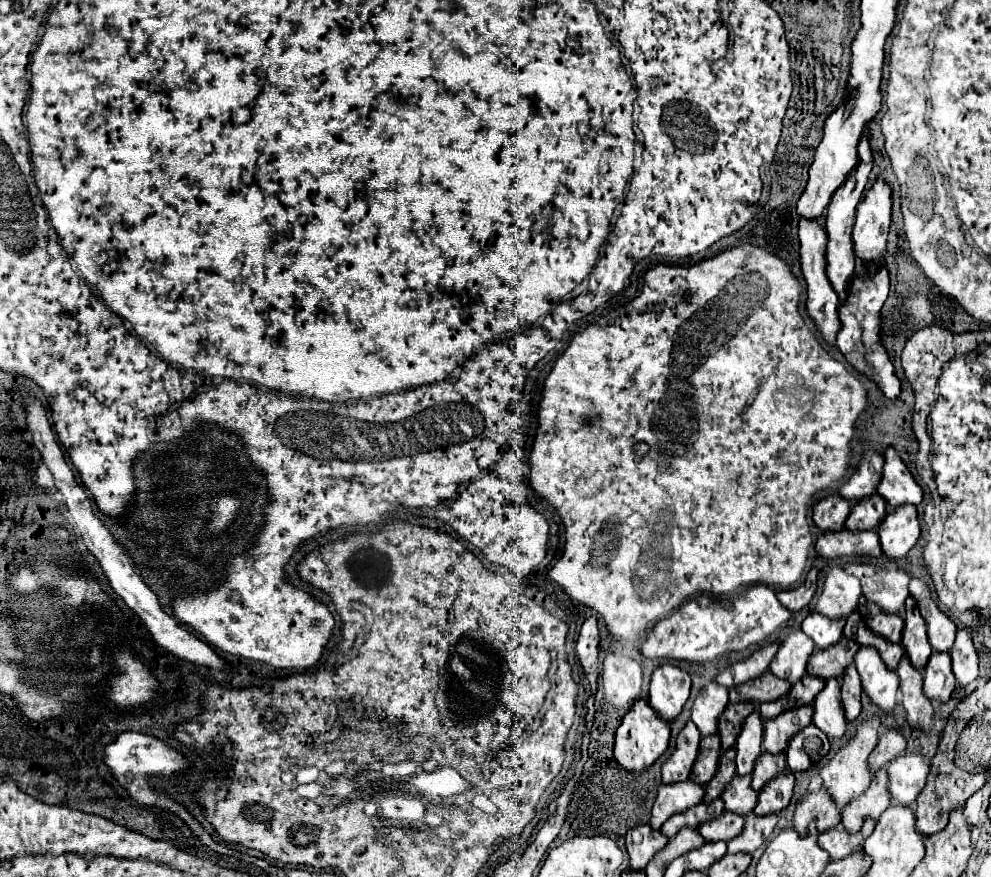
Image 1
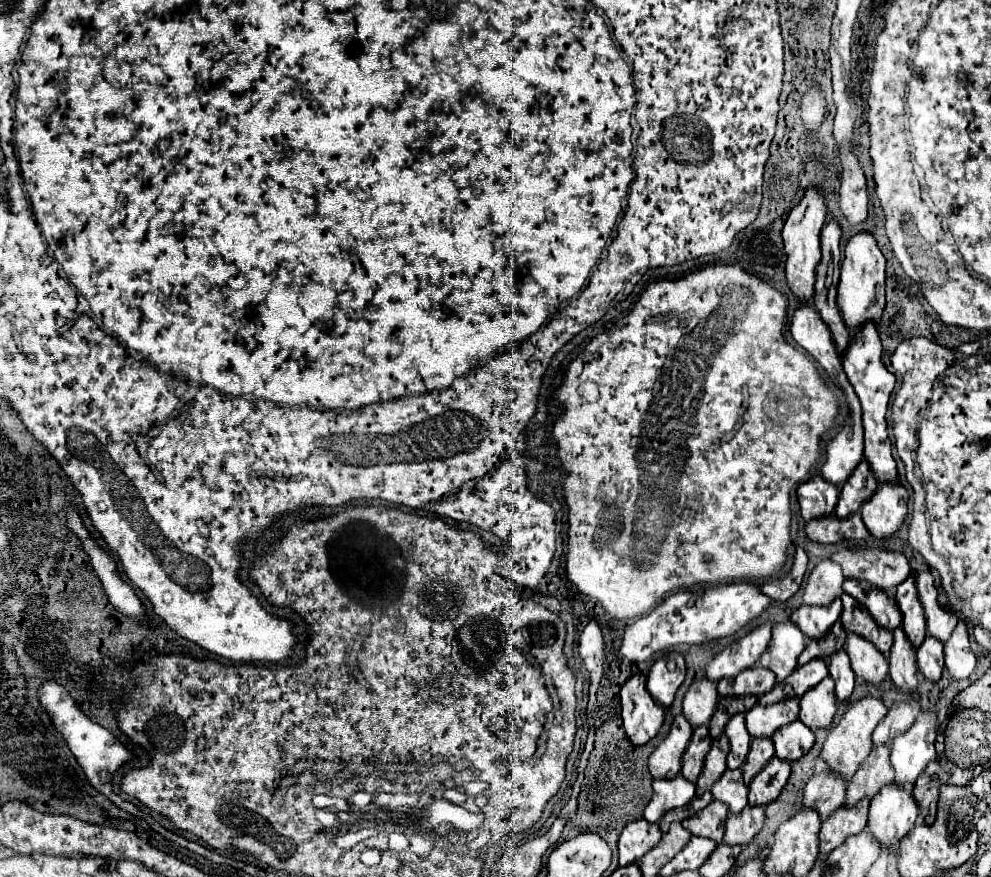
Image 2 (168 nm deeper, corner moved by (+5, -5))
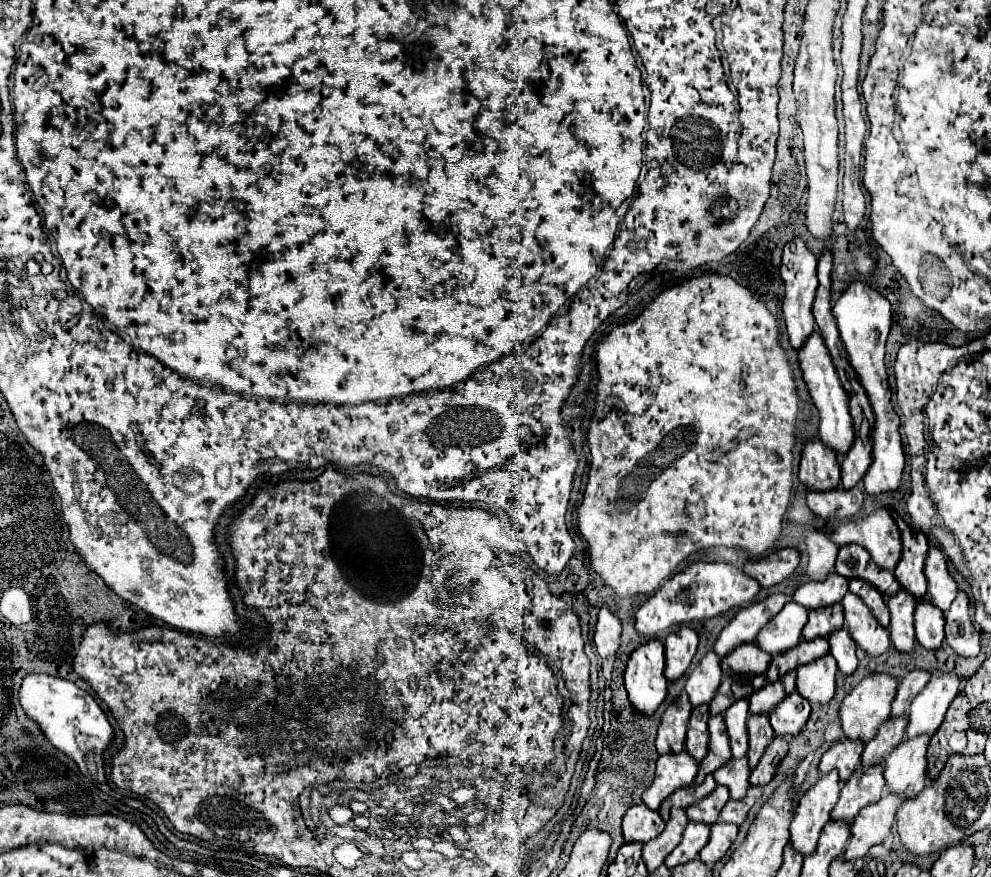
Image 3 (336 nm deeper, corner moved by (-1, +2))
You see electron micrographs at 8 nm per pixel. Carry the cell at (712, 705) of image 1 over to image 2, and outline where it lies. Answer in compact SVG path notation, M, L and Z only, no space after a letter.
M707 678L693 682L683 700L683 716L691 722L693 728L703 726L711 720L711 714L715 712L717 702L719 702L719 692L715 682Z

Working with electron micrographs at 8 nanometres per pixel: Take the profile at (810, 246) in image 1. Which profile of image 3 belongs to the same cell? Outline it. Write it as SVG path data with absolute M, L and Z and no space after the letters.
M817 331L809 337L809 343L805 349L799 351L799 369L803 375L803 381L807 385L809 397L813 405L819 411L819 437L825 441L825 445L833 447L839 455L853 443L853 427L849 427L849 395L845 395L839 375L833 369L833 361L829 359L829 351L825 351L825 343L821 343L821 337Z

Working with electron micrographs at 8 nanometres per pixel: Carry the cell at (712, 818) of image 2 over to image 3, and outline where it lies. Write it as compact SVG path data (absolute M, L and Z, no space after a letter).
M719 785L719 787L713 789L713 793L709 793L701 801L687 807L685 813L687 813L687 817L691 821L701 821L701 823L711 825L711 823L715 823L719 819L719 811L727 801L729 801L729 791L727 791L727 787Z

